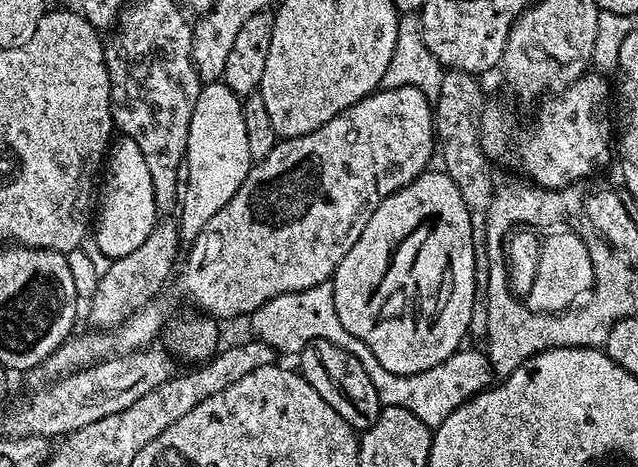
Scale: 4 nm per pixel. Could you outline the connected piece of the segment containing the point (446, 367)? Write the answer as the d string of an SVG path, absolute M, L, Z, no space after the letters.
M330 282L317 284L308 290L280 294L250 313L248 323L254 331L251 333L268 346L272 346L278 354L282 352L300 354L304 346L308 346L308 342L313 340L327 340L332 342L332 346L340 346L340 350L348 350L348 354L352 354L352 358L356 358L356 362L364 366L368 378L372 378L372 386L376 386L376 394L382 405L387 408L403 408L416 414L416 418L420 418L420 422L427 424L431 430L439 428L444 418L448 418L448 414L452 414L452 410L456 410L465 400L486 391L495 379L494 372L490 369L490 359L487 358L485 351L474 346L466 346L452 353L448 358L444 358L444 362L432 366L432 370L407 376L392 374L392 370L384 370L376 354L372 354L372 350L368 350L368 346L360 342L360 338L344 330L344 322L340 322L340 314L336 314L334 285Z

